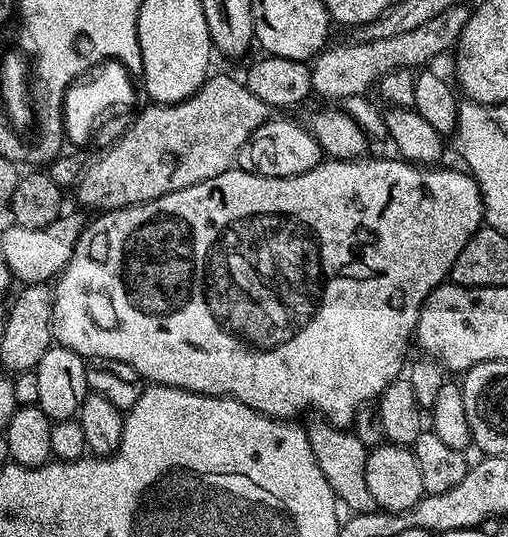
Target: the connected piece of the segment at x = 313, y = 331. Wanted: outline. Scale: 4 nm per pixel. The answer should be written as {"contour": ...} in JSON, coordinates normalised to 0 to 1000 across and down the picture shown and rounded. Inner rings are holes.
{"contour":[[[720,292],[720,294],[719,294],[719,296],[717,296],[717,298],[636,298],[636,300],[632,300],[632,304],[628,304],[628,305],[626,305],[626,309],[622,309],[622,311],[620,311],[620,313],[612,313],[612,315],[610,315],[610,317],[606,317],[606,318],[604,318],[604,320],[596,320],[596,322],[594,322],[594,324],[591,324],[591,326],[589,326],[589,328],[573,328],[573,330],[571,330],[571,331],[528,331],[528,330],[526,330],[526,328],[518,328],[518,326],[516,326],[516,324],[502,324],[502,322],[498,322],[498,318],[496,318],[496,317],[492,317],[492,315],[488,315],[488,313],[453,313],[453,315],[447,315],[447,317],[441,317],[441,318],[439,318],[439,320],[437,320],[437,322],[435,322],[435,324],[433,324],[433,326],[431,326],[431,328],[415,328],[415,335],[400,335],[400,337],[398,337],[398,339],[394,339],[394,341],[392,341],[392,343],[376,343],[376,350],[360,350],[360,352],[358,352],[358,354],[346,354],[346,356],[344,356],[344,358],[337,358],[337,359],[335,359],[335,361],[323,361],[323,363],[321,363],[321,365],[313,365],[313,367],[311,367],[311,369],[301,369],[301,371],[299,371],[299,372],[295,372],[295,376],[278,376],[278,378],[274,378],[274,380],[272,380],[272,384],[244,384],[244,385],[242,385],[242,387],[240,387],[240,391],[211,391],[211,393],[205,393],[205,395],[199,395],[199,397],[193,397],[193,399],[191,399],[191,400],[189,400],[189,404],[185,404],[185,406],[191,406],[191,408],[187,408],[187,410],[185,410],[185,413],[183,413],[183,415],[179,415],[179,417],[177,417],[177,421],[175,421],[175,415],[173,415],[173,419],[169,419],[169,421],[167,421],[167,423],[165,423],[165,426],[161,426],[161,432],[159,432],[159,445],[156,445],[156,447],[154,447],[154,451],[152,451],[152,460],[150,460],[150,462],[148,462],[148,469],[146,469],[146,471],[144,471],[144,475],[142,475],[142,477],[140,477],[140,484],[138,484],[138,486],[136,486],[136,488],[134,488],[134,490],[132,490],[132,492],[130,492],[130,493],[128,493],[128,499],[126,499],[126,503],[122,503],[122,505],[120,505],[120,508],[118,508],[118,512],[116,512],[116,516],[114,516],[114,518],[112,518],[112,520],[110,520],[110,525],[108,525],[108,538],[106,538],[106,540],[104,540],[104,635],[106,635],[106,639],[110,639],[110,642],[114,642],[114,644],[130,644],[130,646],[132,646],[132,650],[134,650],[134,652],[144,652],[144,654],[148,654],[148,657],[150,657],[150,659],[157,659],[157,661],[159,661],[159,665],[161,665],[161,667],[165,667],[165,669],[169,669],[169,670],[173,670],[173,669],[179,669],[179,667],[209,667],[209,669],[211,669],[211,670],[242,670],[242,678],[258,678],[258,685],[266,685],[266,693],[274,693],[274,695],[276,695],[276,696],[278,696],[278,702],[280,702],[280,706],[283,706],[283,709],[285,709],[285,711],[287,711],[287,713],[293,713],[293,715],[307,715],[307,717],[311,717],[311,719],[343,719],[343,721],[344,721],[344,723],[352,723],[352,724],[354,724],[354,726],[366,726],[366,728],[368,728],[368,730],[376,730],[376,732],[378,732],[378,734],[411,734],[411,736],[413,736],[413,737],[415,737],[415,739],[417,739],[417,741],[463,741],[463,743],[467,743],[467,747],[470,747],[470,749],[476,749],[476,750],[478,750],[478,752],[486,752],[486,760],[494,760],[494,762],[496,762],[496,764],[500,764],[500,765],[502,765],[502,767],[510,767],[510,769],[512,769],[512,771],[524,771],[524,775],[528,775],[528,777],[530,777],[530,778],[543,778],[543,780],[547,780],[547,782],[577,782],[577,780],[583,780],[583,778],[577,778],[577,777],[581,777],[581,775],[583,775],[583,771],[593,771],[593,769],[596,769],[596,767],[598,767],[598,764],[626,764],[626,767],[628,767],[628,769],[632,769],[632,771],[626,771],[626,773],[632,773],[632,775],[636,775],[636,778],[638,778],[638,784],[644,784],[644,786],[648,786],[648,788],[650,788],[650,790],[654,790],[654,791],[656,791],[656,793],[669,793],[669,795],[673,795],[673,797],[687,797],[687,795],[693,795],[693,790],[695,790],[695,782],[697,782],[697,778],[701,778],[701,777],[703,777],[703,771],[705,771],[705,767],[707,767],[707,765],[709,765],[709,764],[711,764],[711,758],[715,758],[715,756],[724,756],[724,754],[728,754],[728,750],[732,750],[732,749],[734,749],[734,747],[736,747],[736,745],[740,745],[740,743],[744,743],[744,741],[748,741],[748,739],[750,739],[750,732],[752,732],[752,730],[756,730],[756,728],[758,728],[758,724],[762,724],[762,721],[766,721],[766,719],[768,719],[768,715],[770,715],[770,713],[772,713],[772,711],[778,711],[778,709],[783,709],[783,706],[787,706],[787,704],[789,704],[789,702],[791,702],[791,696],[793,696],[793,691],[795,691],[795,689],[797,689],[797,687],[799,687],[799,682],[801,682],[801,672],[799,672],[799,674],[797,674],[797,657],[801,657],[801,655],[803,655],[803,652],[805,652],[805,637],[807,637],[807,644],[809,644],[809,639],[811,639],[811,637],[813,637],[813,635],[815,635],[815,629],[817,629],[817,616],[819,616],[819,613],[821,613],[821,598],[823,598],[823,596],[825,596],[825,581],[827,581],[827,579],[829,579],[829,570],[831,570],[831,568],[833,568],[833,564],[837,564],[837,553],[841,553],[841,549],[844,549],[844,546],[846,546],[846,544],[850,544],[850,540],[852,540],[852,538],[856,538],[856,536],[858,536],[858,533],[864,533],[864,531],[870,531],[870,527],[874,527],[874,525],[876,525],[876,523],[878,523],[878,520],[882,520],[882,514],[884,514],[884,501],[886,501],[886,499],[890,499],[890,495],[892,495],[892,493],[894,493],[894,492],[896,492],[896,477],[904,477],[904,469],[911,469],[911,462],[913,462],[913,460],[915,460],[915,456],[917,456],[917,454],[919,454],[919,447],[927,447],[927,439],[929,439],[929,438],[931,438],[931,434],[935,434],[935,432],[937,432],[937,430],[939,430],[939,428],[943,428],[943,426],[947,426],[947,423],[949,423],[949,419],[951,419],[951,400],[949,400],[949,395],[947,395],[947,359],[945,359],[945,358],[943,358],[943,350],[941,350],[941,348],[939,348],[939,339],[937,339],[937,337],[935,337],[935,333],[933,333],[933,331],[931,331],[931,326],[929,326],[929,324],[925,324],[925,322],[921,322],[921,320],[917,320],[917,318],[915,318],[915,317],[913,317],[913,315],[907,315],[907,317],[909,317],[909,318],[907,318],[907,317],[868,317],[868,315],[870,315],[870,313],[831,313],[831,311],[829,311],[829,309],[827,309],[827,307],[821,307],[821,305],[815,305],[815,304],[811,304],[811,302],[807,302],[807,300],[803,300],[803,298],[780,298],[780,300],[781,300],[781,302],[772,302],[772,298],[770,298],[770,296],[766,296],[766,294],[726,294],[726,296],[724,296],[724,294],[726,294],[726,292]]]}

